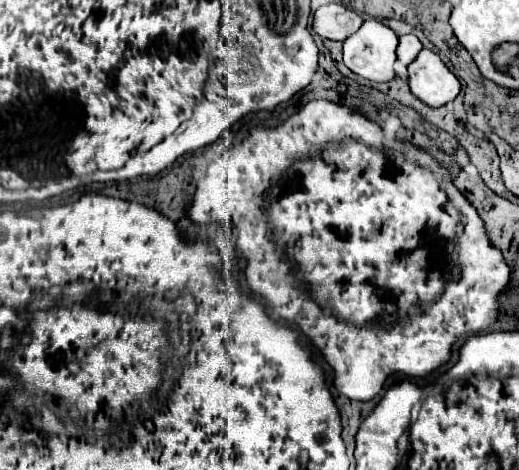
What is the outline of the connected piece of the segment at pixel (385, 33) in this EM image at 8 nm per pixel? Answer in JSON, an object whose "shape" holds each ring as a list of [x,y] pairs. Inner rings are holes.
{"shape":[[[366,20],[364,26],[344,40],[344,64],[358,76],[374,82],[394,78],[398,34],[380,20]]]}

